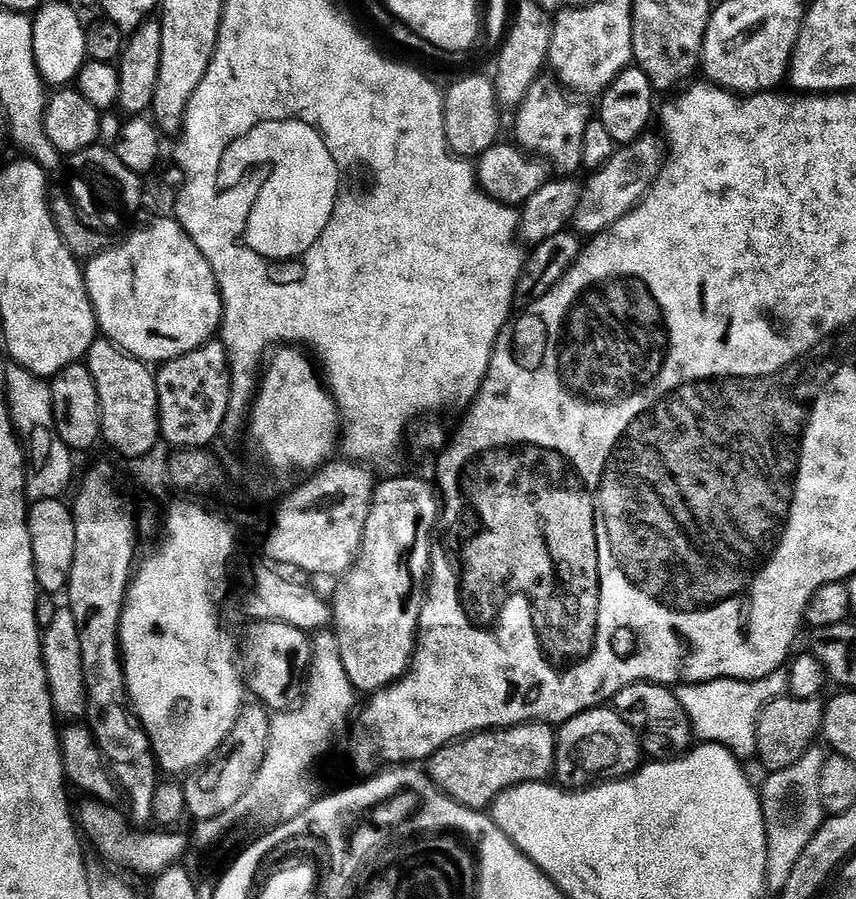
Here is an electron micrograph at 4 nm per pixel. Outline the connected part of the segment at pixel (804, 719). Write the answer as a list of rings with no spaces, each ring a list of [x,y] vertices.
[[[787,694],[779,696],[760,712],[756,723],[756,754],[755,759],[765,764],[768,772],[787,772],[806,753],[813,751],[816,736],[821,735],[824,727],[825,701],[817,698],[814,700],[799,700]]]

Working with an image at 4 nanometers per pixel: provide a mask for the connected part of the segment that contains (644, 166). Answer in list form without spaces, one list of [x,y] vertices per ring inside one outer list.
[[[645,134],[639,136],[634,142],[617,147],[615,154],[610,158],[610,162],[606,162],[602,167],[595,169],[591,173],[592,176],[588,180],[588,185],[583,185],[579,200],[576,203],[576,212],[572,216],[571,227],[577,228],[584,235],[584,238],[597,236],[600,232],[607,232],[610,226],[614,226],[614,222],[618,222],[630,214],[630,210],[634,210],[644,200],[644,196],[652,188],[652,183],[656,180],[660,169],[664,166],[666,159],[666,144],[659,135]]]

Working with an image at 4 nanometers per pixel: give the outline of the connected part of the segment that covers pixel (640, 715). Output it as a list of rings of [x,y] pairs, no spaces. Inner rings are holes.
[[[663,683],[631,684],[613,696],[610,706],[634,730],[640,740],[641,749],[652,758],[675,758],[684,755],[694,744],[692,724],[686,710],[678,702],[675,691]]]

